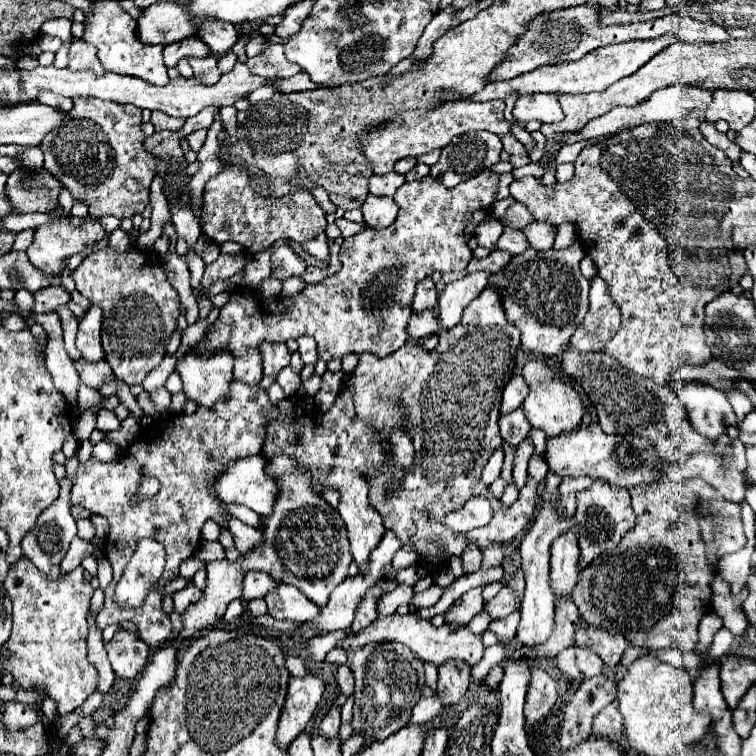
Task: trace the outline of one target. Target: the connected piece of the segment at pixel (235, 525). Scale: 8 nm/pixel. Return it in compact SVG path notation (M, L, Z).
M229 516L229 522L225 526L227 526L227 530L231 532L231 536L235 540L235 548L243 554L249 552L253 546L263 542L263 532L259 528L251 528L251 526L243 524L241 520L237 520L233 516Z

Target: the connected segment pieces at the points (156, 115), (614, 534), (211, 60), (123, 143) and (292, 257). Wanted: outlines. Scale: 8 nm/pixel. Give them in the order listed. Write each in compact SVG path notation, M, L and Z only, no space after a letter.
M153 110L153 112L151 112L151 122L153 122L155 130L159 130L159 132L161 132L161 130L173 130L173 132L177 132L177 130L183 126L185 120L167 116L167 114L161 112L161 110Z
M595 480L593 486L585 492L577 494L577 536L579 536L579 568L589 566L589 562L593 562L593 558L599 558L601 554L609 554L613 552L621 538L633 530L635 526L635 512L631 506L631 496L627 490L623 488L615 488L609 486L603 480Z
M205 56L205 58L191 58L191 68L193 68L193 76L201 78L201 82L205 82L205 86L217 82L219 78L219 68L217 68L217 56Z
M73 100L73 110L63 118L57 130L51 130L43 142L43 154L49 174L53 174L65 188L71 192L73 200L81 200L89 208L89 216L115 216L115 218L131 218L141 214L149 204L149 186L155 178L157 160L143 148L143 130L141 130L141 110L129 104L115 104L105 100Z
M281 244L271 256L271 278L285 282L291 276L301 276L307 272L307 264L289 248L289 244Z

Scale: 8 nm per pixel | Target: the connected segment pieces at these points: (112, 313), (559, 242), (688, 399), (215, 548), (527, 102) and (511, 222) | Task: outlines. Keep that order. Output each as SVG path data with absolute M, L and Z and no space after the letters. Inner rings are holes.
M111 246L105 250L99 250L91 256L87 256L77 270L73 270L73 280L77 284L77 290L89 298L93 304L99 304L103 308L103 350L105 360L111 364L113 374L123 380L125 384L141 384L145 376L157 368L165 356L165 346L169 342L169 336L177 328L177 318L181 314L179 310L179 296L173 290L173 286L167 282L167 276L161 266L161 258L153 254L153 250L139 250L135 246L129 248L127 254L117 254Z
M561 224L557 228L557 238L555 238L555 248L565 248L565 246L571 246L577 238L575 238L575 228L571 224Z
M703 382L675 384L675 394L681 400L691 426L705 438L717 440L729 426L737 422L725 394Z
M215 540L215 542L201 542L197 554L195 554L197 560L201 560L203 564L209 564L209 562L217 562L217 560L223 560L225 558L225 548Z
M527 94L513 108L513 116L521 122L559 122L563 118L559 94Z
M515 202L515 204L511 204L507 208L507 212L501 218L501 222L503 222L503 226L509 226L509 228L517 228L519 230L519 228L525 228L527 224L531 224L533 222L533 216L529 214L529 210L523 204Z

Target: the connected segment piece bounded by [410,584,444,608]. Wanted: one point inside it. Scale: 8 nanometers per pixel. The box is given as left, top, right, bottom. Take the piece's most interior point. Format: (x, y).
(431, 595)

